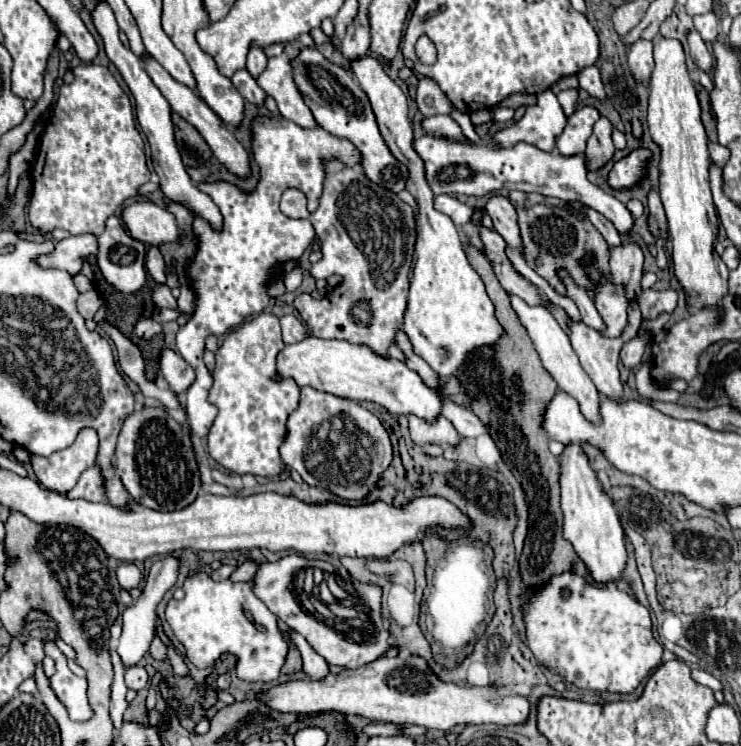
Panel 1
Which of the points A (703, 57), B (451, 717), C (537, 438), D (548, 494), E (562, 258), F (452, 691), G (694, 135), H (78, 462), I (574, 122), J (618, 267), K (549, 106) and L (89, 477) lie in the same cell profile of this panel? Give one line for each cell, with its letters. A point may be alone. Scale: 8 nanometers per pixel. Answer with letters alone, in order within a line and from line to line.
A
B F
C D
E
G
H
I
J
K
L

